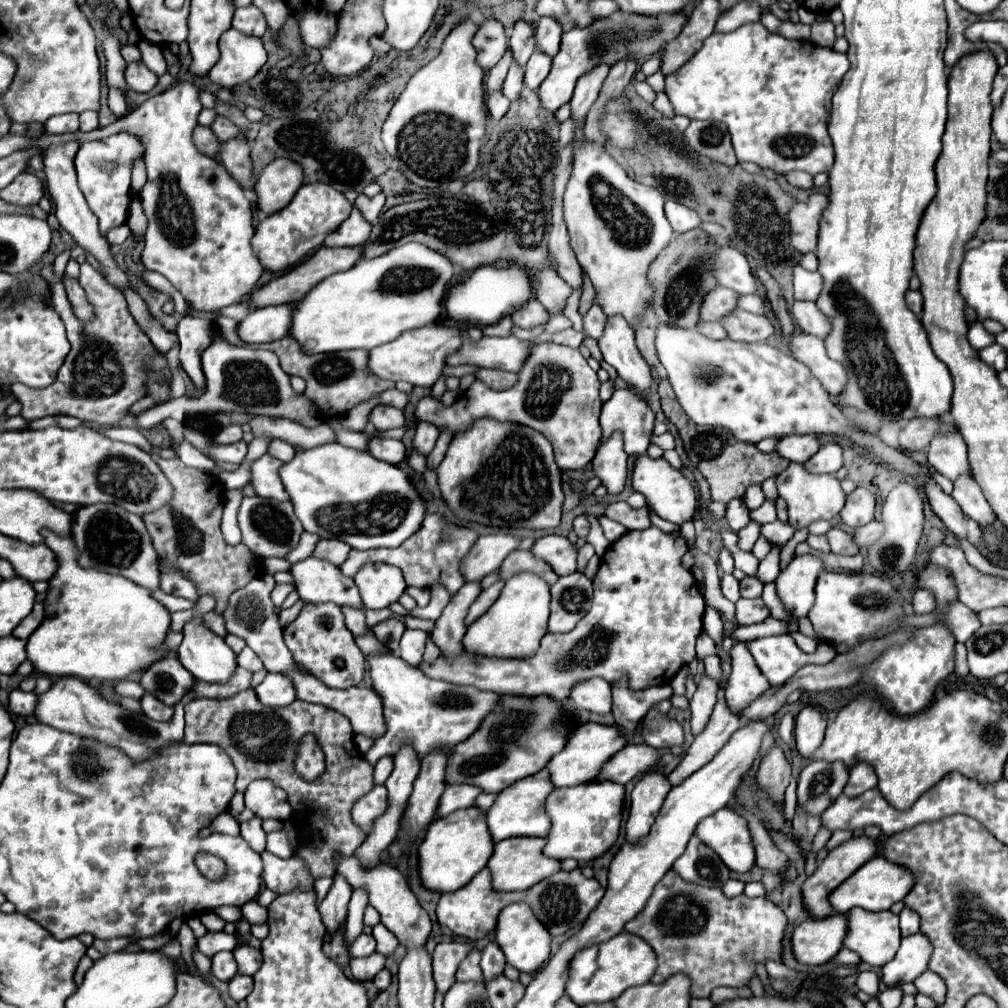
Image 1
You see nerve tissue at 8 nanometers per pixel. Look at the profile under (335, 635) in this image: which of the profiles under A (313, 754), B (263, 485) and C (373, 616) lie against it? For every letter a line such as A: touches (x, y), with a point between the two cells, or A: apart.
A: apart
B: apart
C: apart

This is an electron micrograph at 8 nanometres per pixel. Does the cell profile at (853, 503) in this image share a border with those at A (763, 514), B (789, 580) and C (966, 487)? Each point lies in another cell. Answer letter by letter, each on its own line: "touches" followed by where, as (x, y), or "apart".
A: apart
B: apart
C: apart

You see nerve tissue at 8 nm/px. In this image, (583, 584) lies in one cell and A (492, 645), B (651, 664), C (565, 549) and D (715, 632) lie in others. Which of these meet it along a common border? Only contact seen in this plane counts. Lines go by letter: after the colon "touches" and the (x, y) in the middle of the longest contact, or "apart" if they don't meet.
A: touches (549, 608)
B: touches (581, 618)
C: touches (568, 575)
D: apart

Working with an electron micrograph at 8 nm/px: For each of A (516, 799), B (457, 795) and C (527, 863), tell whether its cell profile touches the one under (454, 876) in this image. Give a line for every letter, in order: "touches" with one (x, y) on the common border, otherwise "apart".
A: touches (487, 828)
B: touches (454, 811)
C: touches (490, 855)

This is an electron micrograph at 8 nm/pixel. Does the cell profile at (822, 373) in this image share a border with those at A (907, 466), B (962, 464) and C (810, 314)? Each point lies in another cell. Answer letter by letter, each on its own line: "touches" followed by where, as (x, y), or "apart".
A: touches (815, 376)
B: apart
C: touches (813, 335)

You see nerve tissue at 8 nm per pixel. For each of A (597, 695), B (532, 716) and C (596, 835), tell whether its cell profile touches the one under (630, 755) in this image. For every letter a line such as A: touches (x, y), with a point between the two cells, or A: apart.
A: apart
B: apart
C: touches (610, 781)

